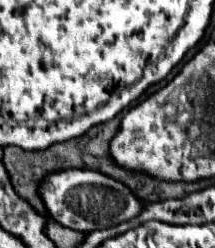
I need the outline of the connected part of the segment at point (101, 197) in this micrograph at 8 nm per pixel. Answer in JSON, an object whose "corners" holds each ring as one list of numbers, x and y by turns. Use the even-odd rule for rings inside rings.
{"corners":[[61,170,49,174,45,180,37,184,37,194,45,206,45,212,51,220,57,224,77,230,77,232,93,232,111,228,115,224,121,224,125,220,135,218,143,202,135,198,135,194,123,186,121,182,103,176,93,170]]}

